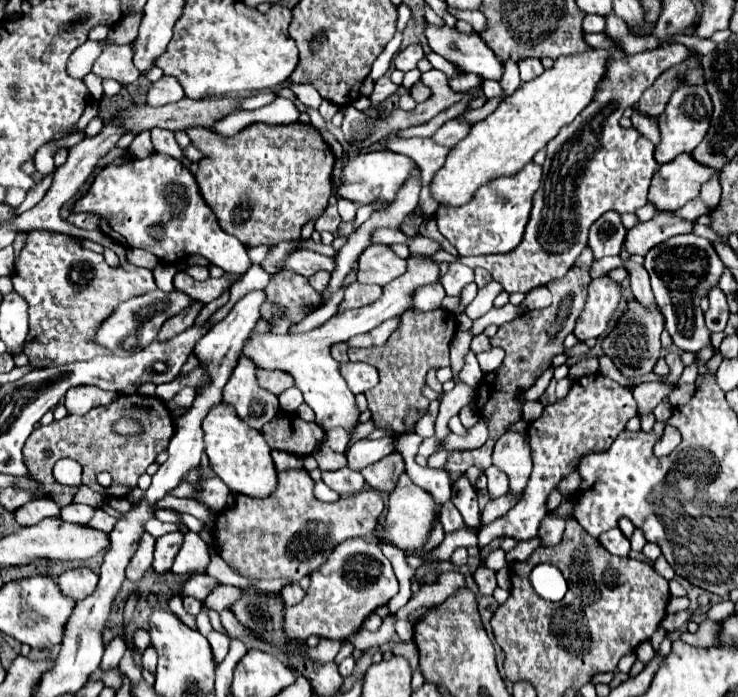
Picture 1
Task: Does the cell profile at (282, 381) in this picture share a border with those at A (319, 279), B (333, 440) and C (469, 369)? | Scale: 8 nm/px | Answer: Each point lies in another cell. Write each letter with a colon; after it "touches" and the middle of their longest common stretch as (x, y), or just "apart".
A: apart
B: apart
C: apart

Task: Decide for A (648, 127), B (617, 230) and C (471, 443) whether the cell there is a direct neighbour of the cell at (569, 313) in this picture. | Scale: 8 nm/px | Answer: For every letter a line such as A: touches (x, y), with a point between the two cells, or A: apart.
A: apart
B: touches (591, 251)
C: touches (483, 444)

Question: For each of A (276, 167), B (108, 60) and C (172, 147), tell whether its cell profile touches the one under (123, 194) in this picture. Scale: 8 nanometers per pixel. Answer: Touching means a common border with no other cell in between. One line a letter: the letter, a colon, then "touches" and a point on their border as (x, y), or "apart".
A: touches (215, 214)
B: apart
C: touches (175, 159)

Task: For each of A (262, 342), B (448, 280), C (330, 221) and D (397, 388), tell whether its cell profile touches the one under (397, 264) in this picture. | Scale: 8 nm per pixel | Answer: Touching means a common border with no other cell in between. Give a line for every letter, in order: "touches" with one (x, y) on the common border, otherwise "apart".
A: touches (400, 275)
B: apart
C: apart
D: apart

